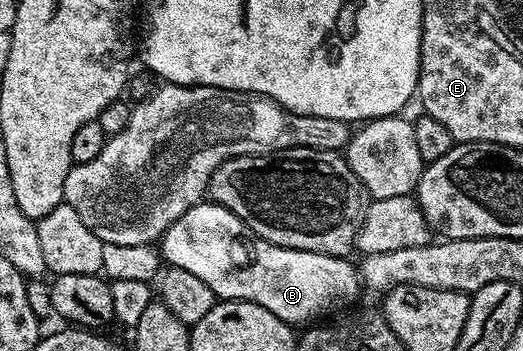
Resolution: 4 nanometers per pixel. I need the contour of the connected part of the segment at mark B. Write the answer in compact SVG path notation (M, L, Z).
M202 200L184 212L164 233L158 243L158 250L167 265L182 268L205 281L217 299L256 303L293 328L323 319L320 317L348 305L362 291L359 269L354 262L348 262L350 260L347 257L332 257L270 244L257 236L234 212L211 200Z

